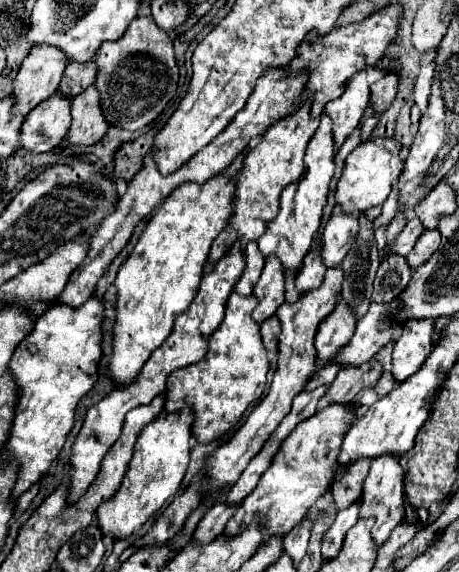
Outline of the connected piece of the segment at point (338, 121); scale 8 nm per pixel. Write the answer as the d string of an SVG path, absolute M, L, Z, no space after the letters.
M365 72L357 74L357 78L349 78L349 86L345 88L345 94L341 98L325 104L323 114L329 114L333 122L333 140L337 150L359 126L359 120L367 104L369 104L369 84Z

